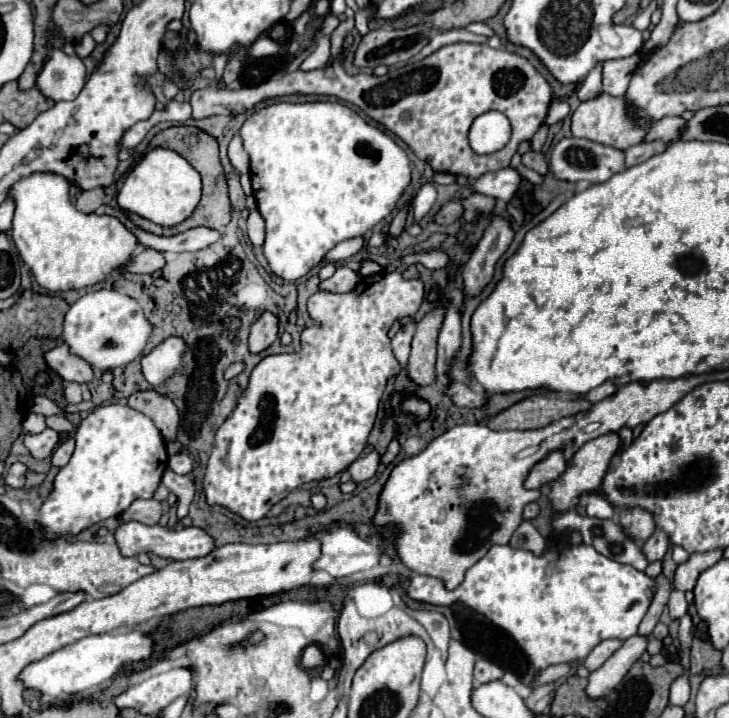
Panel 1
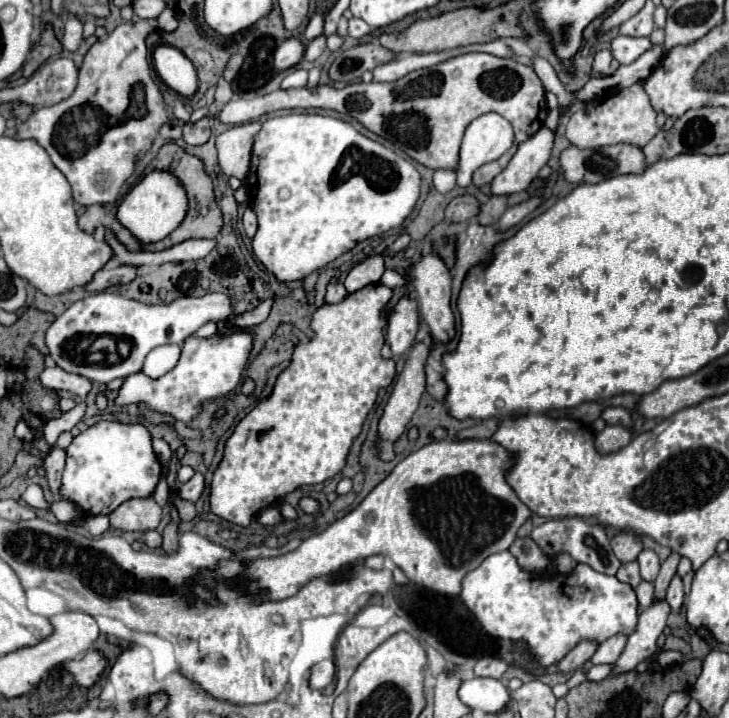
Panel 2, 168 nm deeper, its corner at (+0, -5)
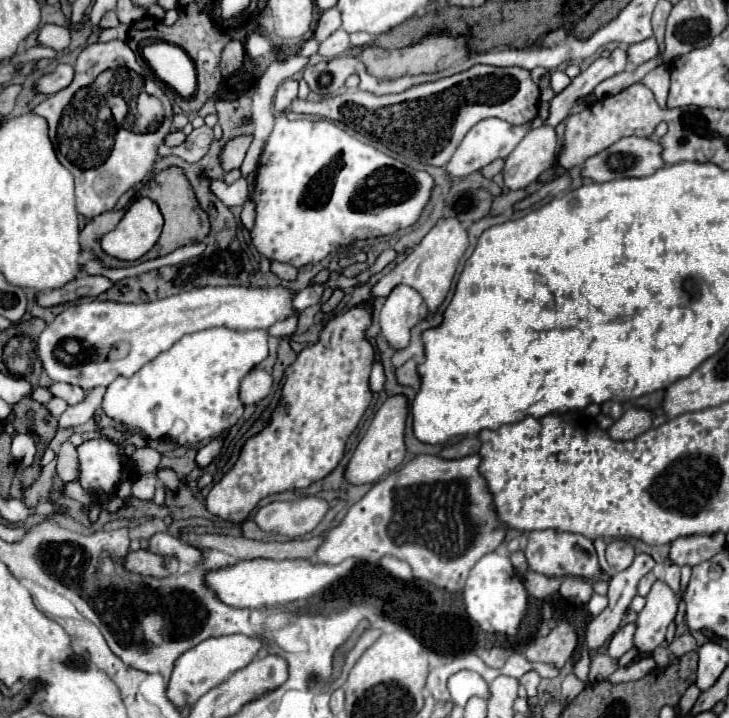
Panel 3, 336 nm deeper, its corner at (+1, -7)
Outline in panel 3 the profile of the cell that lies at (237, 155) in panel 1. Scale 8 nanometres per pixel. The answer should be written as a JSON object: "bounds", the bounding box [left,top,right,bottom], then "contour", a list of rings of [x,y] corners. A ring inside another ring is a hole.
{"bounds":[220,134,252,172],"contour":[[[244,134],[244,136],[236,136],[232,140],[228,140],[224,144],[224,148],[220,150],[220,164],[224,172],[232,172],[238,170],[242,166],[242,160],[246,156],[248,146],[252,144],[252,136]]]}

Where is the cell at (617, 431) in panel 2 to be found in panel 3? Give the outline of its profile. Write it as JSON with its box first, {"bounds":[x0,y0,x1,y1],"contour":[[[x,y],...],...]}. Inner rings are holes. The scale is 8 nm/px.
{"bounds":[608,408,652,440],"contour":[[[628,408],[620,420],[616,420],[608,434],[612,440],[632,440],[644,434],[652,424],[652,414],[642,408]]]}

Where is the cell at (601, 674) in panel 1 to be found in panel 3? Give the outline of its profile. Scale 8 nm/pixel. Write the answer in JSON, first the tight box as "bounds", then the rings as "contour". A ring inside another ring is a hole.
{"bounds":[634,580,678,654],"contour":[[[660,580],[654,582],[650,594],[646,596],[646,606],[638,614],[634,646],[640,654],[650,654],[666,638],[666,628],[674,620],[678,610],[676,594]]]}

